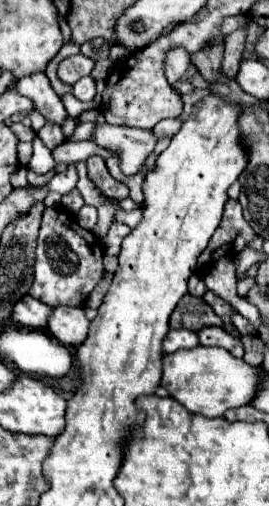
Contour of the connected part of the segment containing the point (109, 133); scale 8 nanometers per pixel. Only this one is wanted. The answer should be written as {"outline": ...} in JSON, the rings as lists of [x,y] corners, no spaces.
{"outline":[[[109,123],[97,125],[93,141],[103,147],[111,149],[119,155],[121,171],[125,175],[137,175],[139,171],[153,171],[155,165],[147,167],[147,157],[155,151],[155,143],[159,141],[153,131],[143,129],[127,129],[127,127],[113,127]]]}

